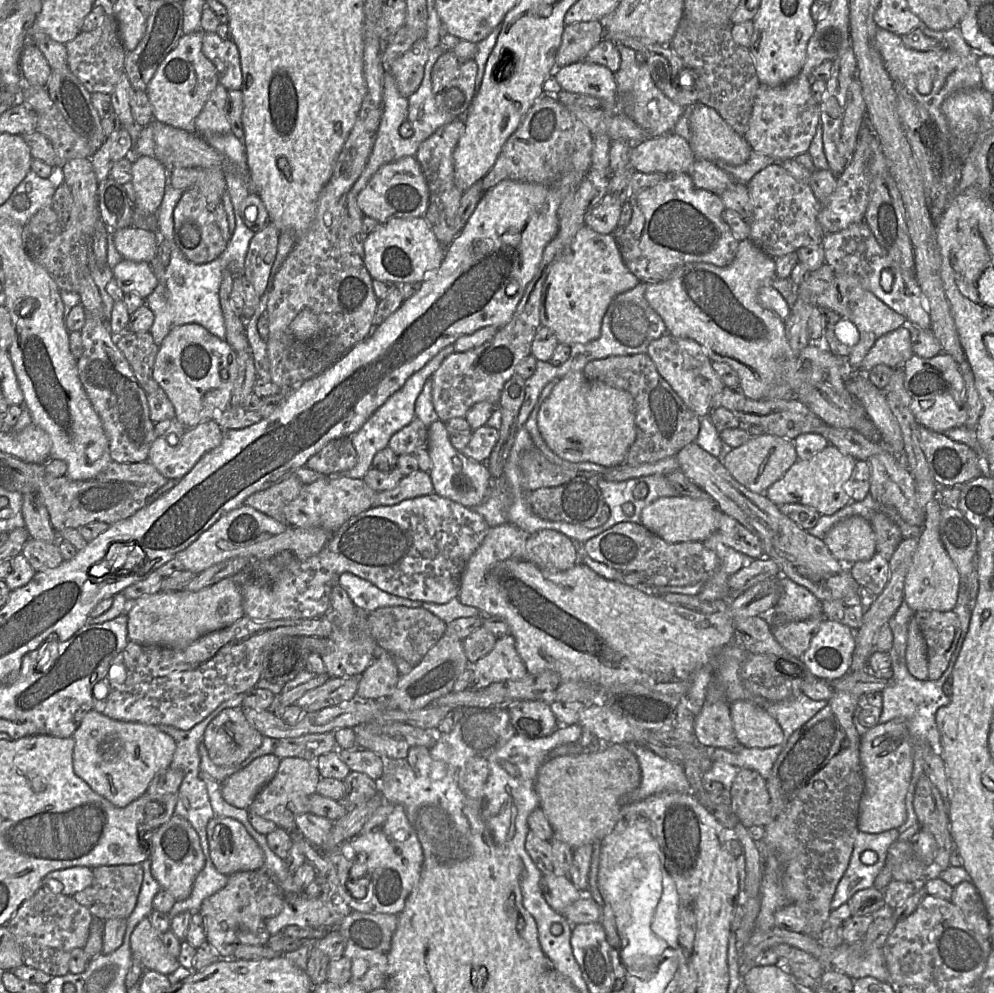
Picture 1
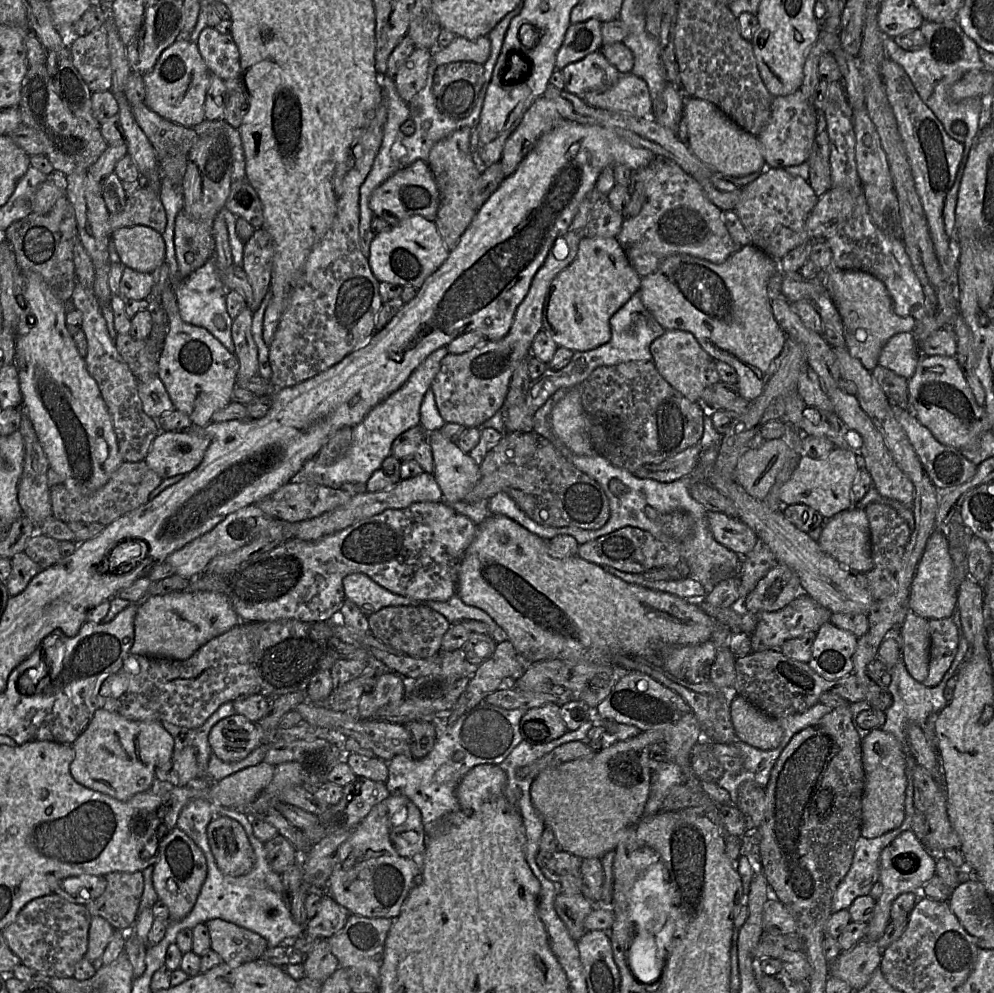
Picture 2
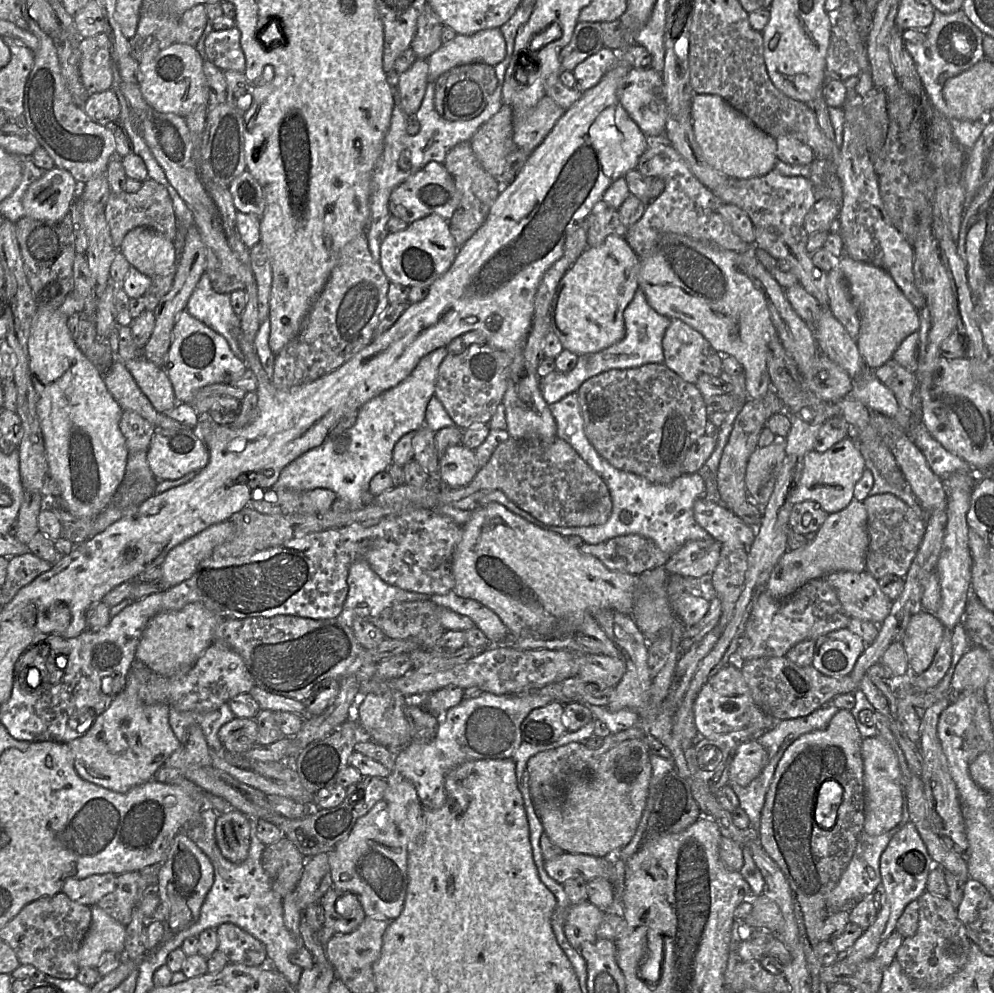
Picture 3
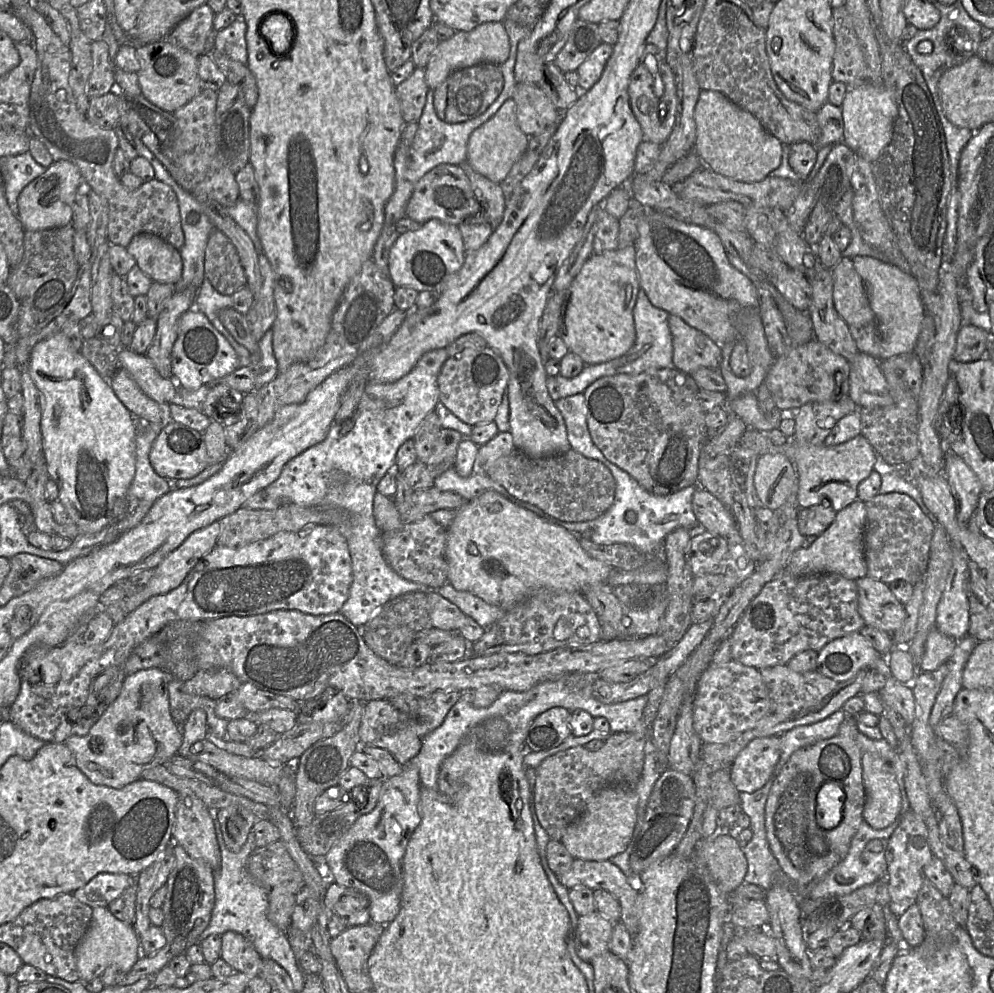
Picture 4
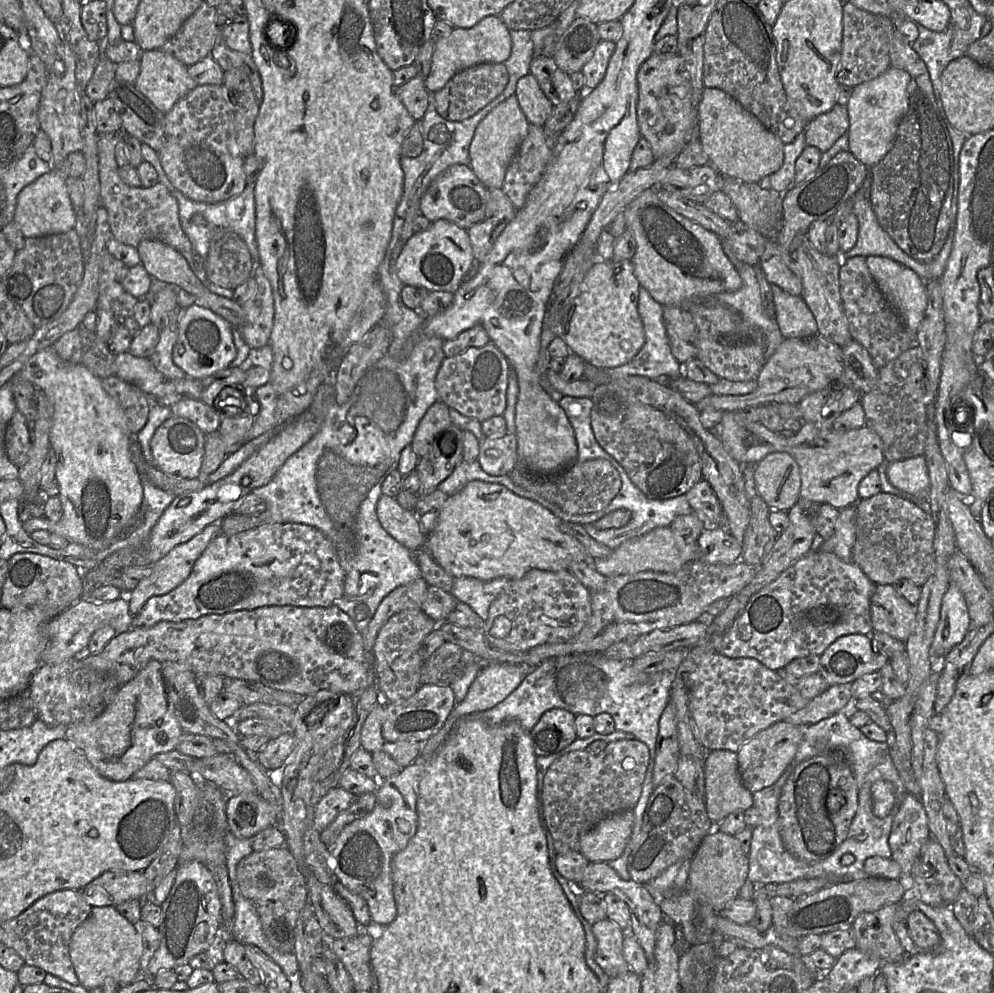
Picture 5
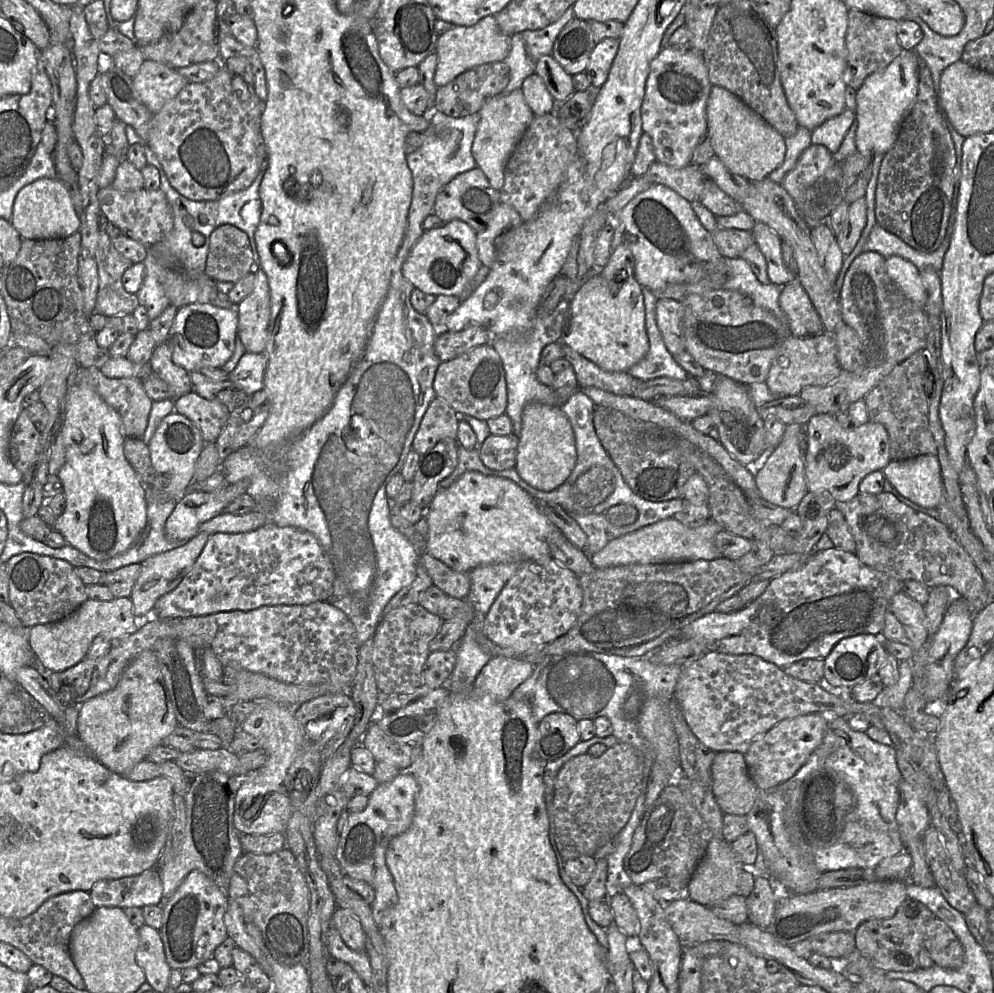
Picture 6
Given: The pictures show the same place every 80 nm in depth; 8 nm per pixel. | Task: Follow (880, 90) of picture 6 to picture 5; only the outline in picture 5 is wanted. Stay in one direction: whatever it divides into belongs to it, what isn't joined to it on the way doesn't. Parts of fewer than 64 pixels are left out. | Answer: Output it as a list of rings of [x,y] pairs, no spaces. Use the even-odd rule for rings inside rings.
[[[890,66],[876,78],[853,87],[846,105],[849,116],[849,150],[868,168],[877,164],[894,145],[898,125],[909,106],[909,82],[907,71]]]

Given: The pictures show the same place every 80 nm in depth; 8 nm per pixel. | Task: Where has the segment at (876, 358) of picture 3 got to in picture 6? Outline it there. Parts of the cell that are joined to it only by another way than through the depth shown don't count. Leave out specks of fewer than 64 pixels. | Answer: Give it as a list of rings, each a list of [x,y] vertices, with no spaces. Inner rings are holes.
[[[890,256],[885,260],[885,270],[892,282],[913,303],[921,308],[928,300],[927,290],[917,267],[899,256]]]

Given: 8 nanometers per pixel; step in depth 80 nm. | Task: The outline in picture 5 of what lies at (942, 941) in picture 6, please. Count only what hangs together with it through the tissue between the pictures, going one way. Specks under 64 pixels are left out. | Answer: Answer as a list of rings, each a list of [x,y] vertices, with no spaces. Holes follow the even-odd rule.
[[[919,909],[912,911],[906,927],[915,947],[923,952],[935,952],[941,945],[941,938],[935,924]]]

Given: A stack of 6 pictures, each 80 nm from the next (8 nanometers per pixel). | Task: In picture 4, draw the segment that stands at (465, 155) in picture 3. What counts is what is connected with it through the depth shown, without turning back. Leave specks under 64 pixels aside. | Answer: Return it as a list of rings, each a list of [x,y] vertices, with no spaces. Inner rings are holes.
[[[467,161],[459,165],[466,173],[475,198],[481,208],[458,228],[461,232],[466,253],[482,247],[503,219],[505,197],[501,186],[474,171]]]

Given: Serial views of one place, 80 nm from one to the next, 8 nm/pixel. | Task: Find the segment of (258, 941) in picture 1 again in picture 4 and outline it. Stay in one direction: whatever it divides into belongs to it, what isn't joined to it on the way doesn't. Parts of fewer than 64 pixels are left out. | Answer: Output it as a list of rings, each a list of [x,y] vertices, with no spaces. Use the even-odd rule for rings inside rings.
[[[227,931],[221,935],[221,942],[221,958],[235,972],[247,976],[260,975],[263,958],[244,936],[234,931]]]

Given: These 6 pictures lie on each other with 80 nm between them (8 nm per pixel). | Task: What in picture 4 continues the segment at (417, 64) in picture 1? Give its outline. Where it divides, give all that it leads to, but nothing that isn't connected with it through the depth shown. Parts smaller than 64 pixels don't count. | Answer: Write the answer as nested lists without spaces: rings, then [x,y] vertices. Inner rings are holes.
[[[415,67],[413,73],[395,87],[405,123],[419,121],[426,103],[428,89],[425,69],[419,67]]]

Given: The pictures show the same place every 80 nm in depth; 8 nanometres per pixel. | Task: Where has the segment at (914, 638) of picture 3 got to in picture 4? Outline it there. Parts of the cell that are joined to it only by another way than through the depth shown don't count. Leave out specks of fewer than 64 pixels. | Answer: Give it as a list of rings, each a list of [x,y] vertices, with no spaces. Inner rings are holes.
[[[936,627],[929,633],[925,653],[919,665],[922,672],[934,671],[942,664],[947,663],[957,645],[957,640],[941,633]]]

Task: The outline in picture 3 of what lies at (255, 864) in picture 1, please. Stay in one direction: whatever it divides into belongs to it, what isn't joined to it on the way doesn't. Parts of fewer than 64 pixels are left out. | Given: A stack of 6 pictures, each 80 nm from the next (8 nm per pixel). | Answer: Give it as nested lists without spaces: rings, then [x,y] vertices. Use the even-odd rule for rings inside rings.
[[[234,809],[218,814],[215,838],[222,855],[232,863],[245,861],[250,847],[250,819]]]

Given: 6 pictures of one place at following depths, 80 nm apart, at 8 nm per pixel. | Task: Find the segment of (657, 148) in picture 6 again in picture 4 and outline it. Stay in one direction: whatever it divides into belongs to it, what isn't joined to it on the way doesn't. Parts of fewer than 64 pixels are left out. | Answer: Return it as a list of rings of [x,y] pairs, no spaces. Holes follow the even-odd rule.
[[[659,61],[657,64],[661,68],[662,82],[664,84],[662,98],[655,96],[653,91],[654,76],[642,63],[640,63],[631,74],[628,85],[628,95],[632,112],[641,126],[644,139],[662,146],[669,138],[675,125],[678,111],[678,96],[676,78],[672,69],[666,61]]]

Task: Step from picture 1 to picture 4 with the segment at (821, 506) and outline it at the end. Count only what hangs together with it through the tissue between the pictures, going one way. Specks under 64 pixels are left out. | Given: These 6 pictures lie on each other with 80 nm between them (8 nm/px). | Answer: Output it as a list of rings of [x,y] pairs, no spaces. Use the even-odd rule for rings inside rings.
[[[747,428],[738,444],[754,450],[758,456],[782,453],[793,463],[798,475],[796,500],[800,508],[822,505],[836,512],[843,510],[857,500],[858,485],[871,474],[876,462],[875,449],[862,435],[832,446],[825,446],[823,443],[820,445],[798,444],[790,438],[785,443],[777,445],[765,432]]]

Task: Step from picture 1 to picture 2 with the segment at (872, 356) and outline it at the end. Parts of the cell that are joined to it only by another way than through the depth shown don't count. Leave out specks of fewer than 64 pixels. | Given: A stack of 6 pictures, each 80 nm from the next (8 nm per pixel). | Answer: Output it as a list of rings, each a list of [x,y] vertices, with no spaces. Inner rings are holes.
[[[902,332],[892,336],[883,346],[879,355],[879,365],[909,379],[915,373],[919,348],[913,332]]]

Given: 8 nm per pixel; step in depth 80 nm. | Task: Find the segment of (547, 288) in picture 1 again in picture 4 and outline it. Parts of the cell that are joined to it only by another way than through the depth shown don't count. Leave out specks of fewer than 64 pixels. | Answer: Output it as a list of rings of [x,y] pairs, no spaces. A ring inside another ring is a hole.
[[[635,246],[617,248],[602,254],[593,253],[582,266],[567,291],[559,318],[559,336],[568,350],[578,355],[585,365],[600,364],[624,355],[635,343],[633,308],[640,285],[635,265]]]

